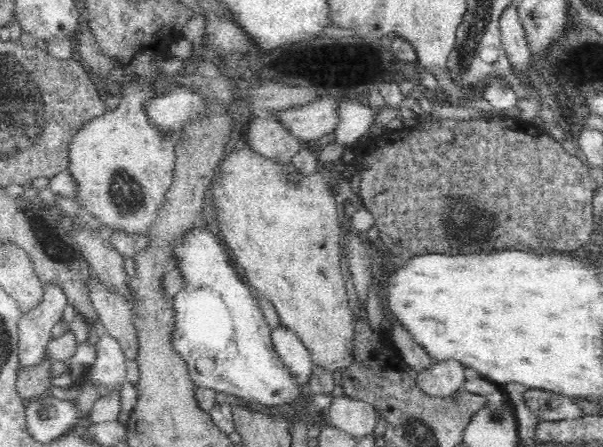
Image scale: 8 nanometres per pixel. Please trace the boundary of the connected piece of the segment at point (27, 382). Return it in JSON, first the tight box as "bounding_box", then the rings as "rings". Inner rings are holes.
{"bounding_box":[16,358,52,402],"rings":[[[46,358],[46,361],[38,367],[19,371],[16,392],[22,400],[28,402],[36,397],[42,397],[45,391],[52,385],[50,376],[52,361]]]}

